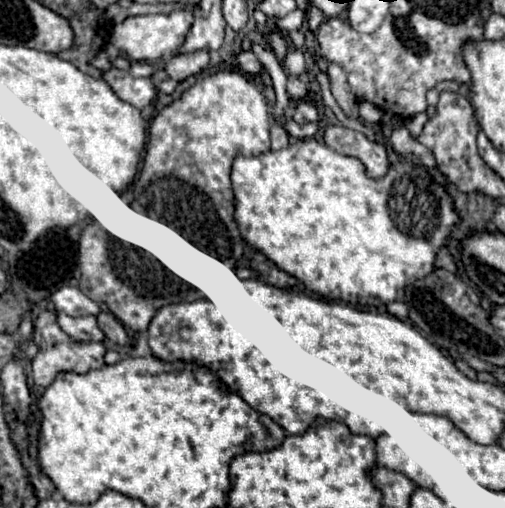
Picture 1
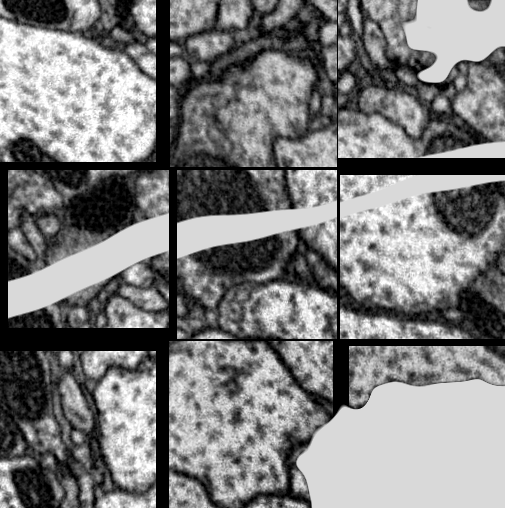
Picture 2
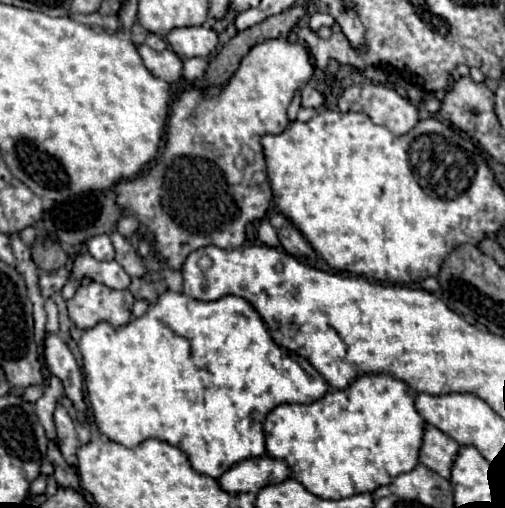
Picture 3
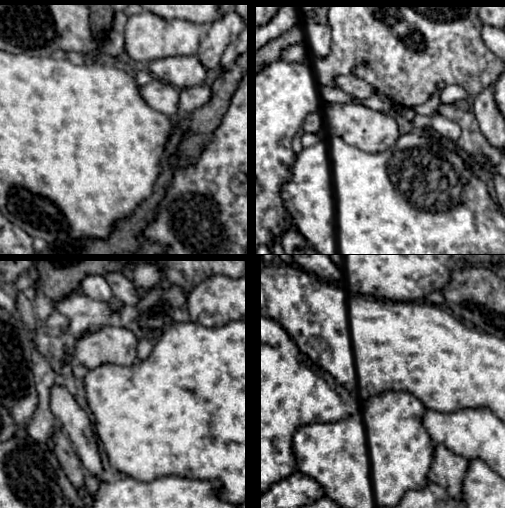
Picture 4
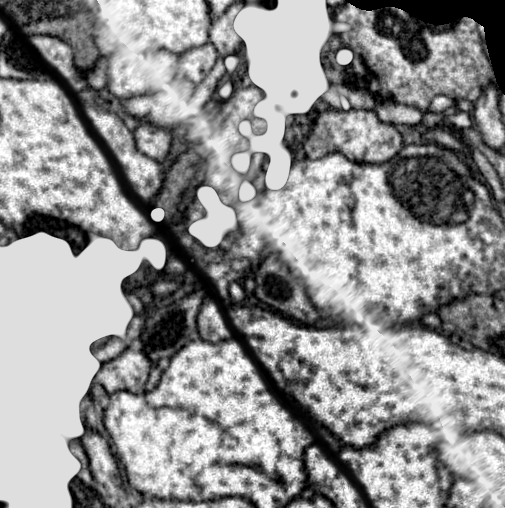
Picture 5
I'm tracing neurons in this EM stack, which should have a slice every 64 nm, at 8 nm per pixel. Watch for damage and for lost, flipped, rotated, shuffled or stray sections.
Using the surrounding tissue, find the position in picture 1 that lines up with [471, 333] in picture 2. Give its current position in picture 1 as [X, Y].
[421, 331]

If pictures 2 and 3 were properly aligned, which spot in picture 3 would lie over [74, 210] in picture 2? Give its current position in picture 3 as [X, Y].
[52, 213]

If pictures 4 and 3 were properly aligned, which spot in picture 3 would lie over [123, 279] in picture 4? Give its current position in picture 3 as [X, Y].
[124, 242]

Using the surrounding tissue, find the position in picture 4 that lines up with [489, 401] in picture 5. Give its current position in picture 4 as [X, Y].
[494, 383]

